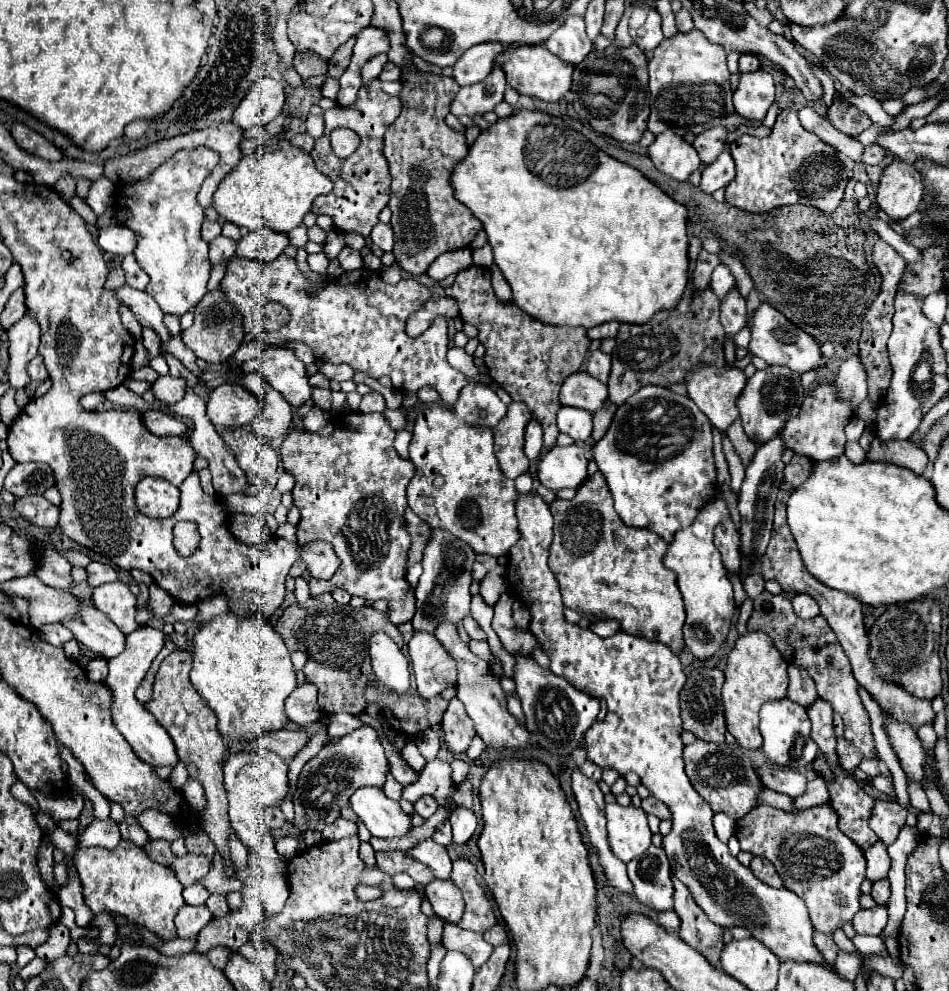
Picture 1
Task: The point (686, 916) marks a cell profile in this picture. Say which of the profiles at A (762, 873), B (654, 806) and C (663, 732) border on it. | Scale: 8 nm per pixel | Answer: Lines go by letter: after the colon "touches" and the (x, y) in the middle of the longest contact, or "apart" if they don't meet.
A: apart
B: apart
C: touches (696, 902)

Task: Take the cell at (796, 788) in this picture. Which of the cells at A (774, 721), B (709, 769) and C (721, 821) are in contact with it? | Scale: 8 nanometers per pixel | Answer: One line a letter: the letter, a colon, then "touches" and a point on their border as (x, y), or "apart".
A: touches (783, 767)
B: touches (758, 776)
C: apart

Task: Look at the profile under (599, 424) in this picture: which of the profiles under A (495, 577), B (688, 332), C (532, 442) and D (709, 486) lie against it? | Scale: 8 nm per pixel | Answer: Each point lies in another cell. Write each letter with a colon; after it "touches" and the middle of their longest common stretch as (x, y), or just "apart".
A: apart
B: touches (613, 402)
C: apart
D: touches (608, 426)

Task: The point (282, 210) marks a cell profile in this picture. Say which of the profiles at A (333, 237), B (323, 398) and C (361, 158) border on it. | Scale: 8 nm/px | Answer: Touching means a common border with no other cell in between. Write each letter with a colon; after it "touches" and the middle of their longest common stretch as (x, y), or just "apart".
A: apart
B: apart
C: touches (320, 173)

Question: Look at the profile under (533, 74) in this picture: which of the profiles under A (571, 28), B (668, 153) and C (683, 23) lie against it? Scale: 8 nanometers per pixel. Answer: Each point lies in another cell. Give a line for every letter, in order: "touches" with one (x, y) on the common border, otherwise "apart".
A: touches (556, 56)
B: apart
C: apart

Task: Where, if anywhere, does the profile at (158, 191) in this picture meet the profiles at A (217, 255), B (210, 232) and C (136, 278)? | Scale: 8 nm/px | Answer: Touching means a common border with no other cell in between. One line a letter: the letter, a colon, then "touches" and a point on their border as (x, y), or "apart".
A: touches (208, 256)
B: touches (201, 232)
C: touches (142, 269)

